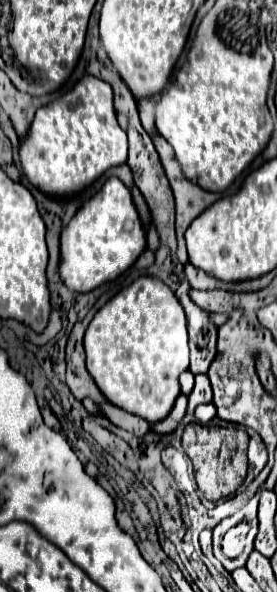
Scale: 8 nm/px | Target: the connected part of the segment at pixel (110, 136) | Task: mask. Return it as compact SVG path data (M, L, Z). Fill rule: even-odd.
M85 75L63 97L39 107L29 131L19 139L19 157L31 185L47 197L71 197L109 167L123 165L127 159L127 135L117 121L111 85Z

